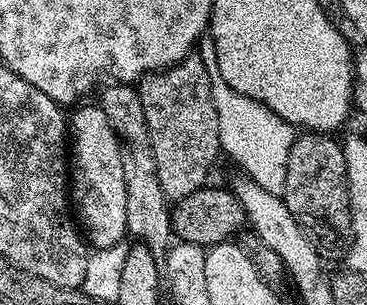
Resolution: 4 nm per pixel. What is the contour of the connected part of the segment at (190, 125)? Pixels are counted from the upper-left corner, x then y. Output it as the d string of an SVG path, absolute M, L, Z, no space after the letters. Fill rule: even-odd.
M189 54L177 66L143 74L136 89L149 128L157 182L169 201L178 201L207 185L212 166L221 153L219 117L211 99L210 73L201 57Z

